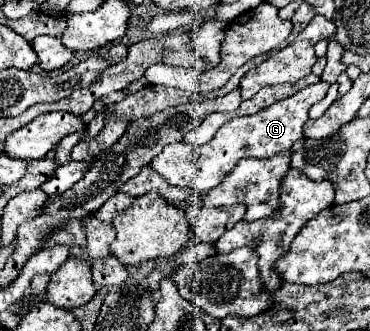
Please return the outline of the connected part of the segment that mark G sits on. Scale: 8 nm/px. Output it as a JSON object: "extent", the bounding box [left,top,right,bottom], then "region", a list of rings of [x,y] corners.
{"extent":[151,82,329,192],"region":[[[317,82],[313,86],[307,86],[293,94],[291,98],[285,98],[271,108],[265,108],[253,116],[243,116],[243,118],[233,118],[231,122],[223,124],[215,138],[203,146],[193,146],[187,142],[177,142],[169,144],[163,148],[159,156],[153,158],[151,166],[157,170],[169,184],[181,186],[181,188],[191,188],[197,192],[207,192],[215,188],[235,166],[243,156],[257,156],[257,158],[271,158],[277,152],[293,148],[301,138],[303,138],[303,124],[309,120],[307,112],[309,108],[323,100],[329,90],[327,82]]]}

